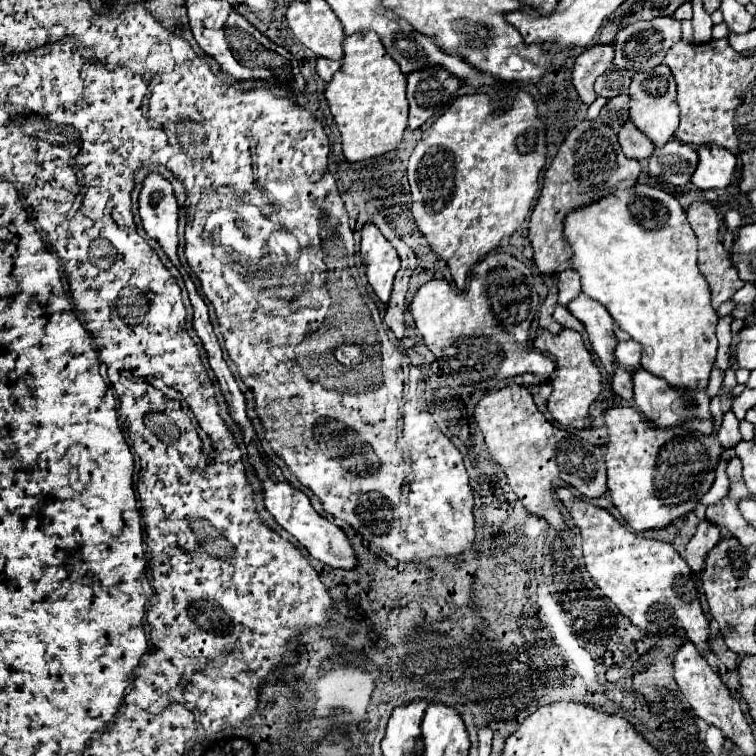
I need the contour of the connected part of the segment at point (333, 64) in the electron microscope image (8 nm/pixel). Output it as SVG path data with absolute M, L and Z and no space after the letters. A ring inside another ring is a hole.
M318 58L318 66L316 66L316 70L318 70L318 74L320 74L320 78L322 80L326 80L326 82L330 82L332 80L332 76L338 72L338 68L342 66L342 62L340 60L326 60L326 58Z

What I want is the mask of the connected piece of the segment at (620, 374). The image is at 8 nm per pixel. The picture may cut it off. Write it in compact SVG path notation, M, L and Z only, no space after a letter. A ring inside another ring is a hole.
M616 368L612 376L612 390L616 396L620 396L626 402L632 402L632 384L630 384L630 372L624 368Z

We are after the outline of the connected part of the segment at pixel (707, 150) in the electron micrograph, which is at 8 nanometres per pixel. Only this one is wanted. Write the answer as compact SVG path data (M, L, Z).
M704 144L698 150L698 166L690 182L700 190L728 188L736 178L736 156L716 144Z

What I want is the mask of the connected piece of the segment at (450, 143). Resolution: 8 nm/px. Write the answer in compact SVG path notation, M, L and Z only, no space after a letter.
M520 90L512 108L504 112L490 110L494 108L486 94L456 98L454 104L430 128L426 128L408 162L410 212L430 248L448 264L458 290L466 289L466 279L472 272L472 266L494 250L502 238L512 236L526 220L534 200L540 194L538 176L546 162L544 122L536 116L536 104L530 94Z

